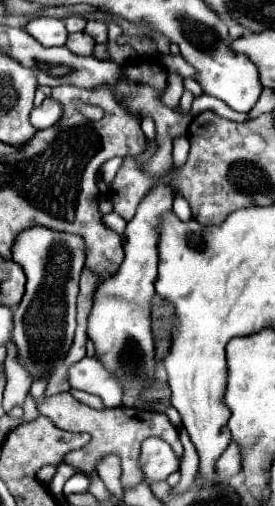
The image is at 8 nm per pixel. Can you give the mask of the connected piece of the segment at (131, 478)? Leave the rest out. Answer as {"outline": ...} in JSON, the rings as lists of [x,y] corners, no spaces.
{"outline":[[[58,393],[50,399],[44,399],[38,405],[40,415],[46,415],[54,421],[56,427],[64,429],[64,431],[72,431],[72,433],[90,433],[92,441],[78,449],[72,451],[70,455],[66,455],[66,463],[74,465],[76,469],[82,471],[94,471],[98,461],[110,453],[120,457],[122,463],[122,477],[120,483],[124,489],[128,487],[136,487],[138,483],[142,483],[142,471],[138,467],[138,447],[146,437],[162,437],[164,441],[168,441],[174,449],[174,453],[178,455],[178,459],[182,459],[182,443],[179,439],[179,431],[166,415],[156,413],[156,411],[138,411],[132,407],[116,407],[116,409],[92,409],[80,401],[76,401],[70,393]]]}

